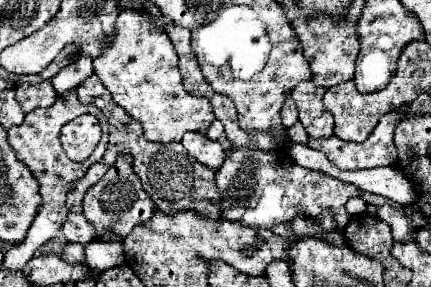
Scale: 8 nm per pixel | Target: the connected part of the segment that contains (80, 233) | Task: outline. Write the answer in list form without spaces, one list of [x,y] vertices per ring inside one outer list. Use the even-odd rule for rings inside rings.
[[[95,75],[87,77],[83,81],[83,85],[79,85],[75,89],[75,93],[77,93],[77,99],[81,103],[95,105],[107,117],[107,121],[109,121],[109,147],[107,147],[103,159],[93,163],[85,171],[85,177],[81,177],[79,181],[73,181],[69,185],[69,193],[67,193],[67,201],[65,201],[65,205],[69,209],[69,217],[61,227],[67,241],[71,241],[71,243],[89,243],[89,241],[95,239],[93,237],[95,235],[93,225],[81,213],[83,195],[91,185],[95,185],[97,179],[101,179],[101,175],[117,161],[117,157],[121,153],[127,153],[127,151],[133,157],[135,173],[139,175],[141,183],[145,185],[145,191],[149,193],[149,197],[153,199],[153,203],[157,205],[159,211],[175,213],[175,211],[181,211],[181,209],[193,209],[193,211],[197,211],[201,215],[209,215],[209,217],[217,219],[221,209],[219,209],[219,193],[217,193],[217,183],[215,183],[215,173],[217,173],[215,169],[205,169],[205,165],[197,165],[197,161],[193,161],[193,157],[189,157],[185,153],[181,143],[177,143],[177,149],[163,149],[163,145],[147,141],[143,137],[143,133],[141,133],[139,123],[133,117],[129,117],[125,109],[115,105],[115,101],[111,99],[111,93],[105,89],[105,85],[101,85],[101,81],[97,81]]]

